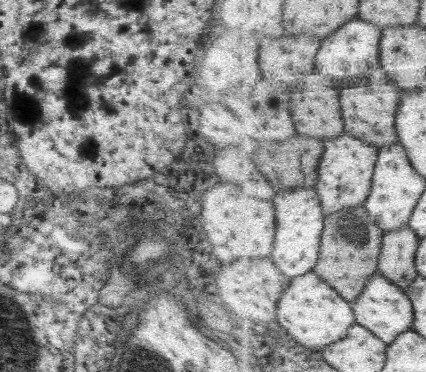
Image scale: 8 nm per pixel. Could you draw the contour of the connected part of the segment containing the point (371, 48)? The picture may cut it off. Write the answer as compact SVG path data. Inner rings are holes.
M358 17L358 19L354 19L354 23L346 23L346 27L342 27L342 31L338 31L338 35L332 35L332 39L324 41L324 47L318 53L316 65L320 67L320 71L324 75L334 77L334 81L338 81L335 85L340 85L342 89L356 87L361 85L358 81L364 74L383 67L380 59L382 40L382 27Z

